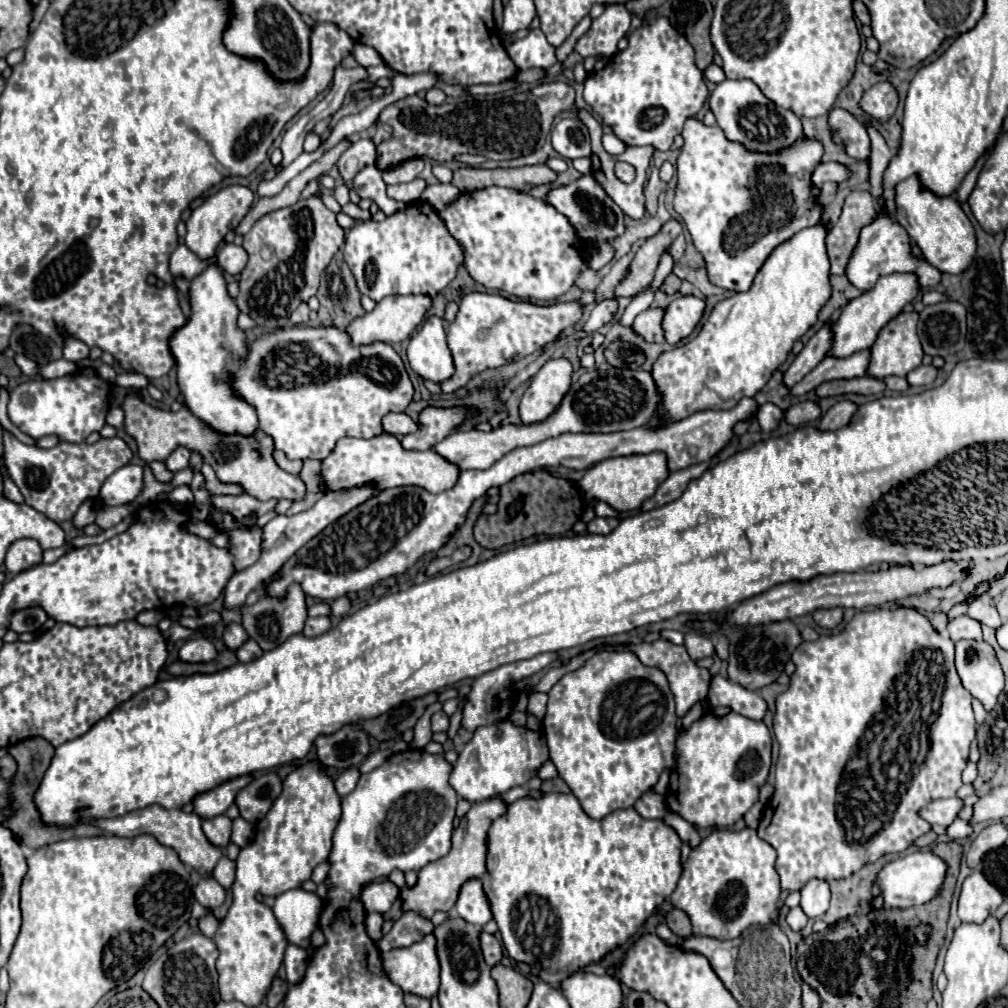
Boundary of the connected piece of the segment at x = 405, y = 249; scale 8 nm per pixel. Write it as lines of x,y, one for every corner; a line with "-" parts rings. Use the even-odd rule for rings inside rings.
424,201
410,203
404,211
398,211
384,221
356,221
350,233
346,235
344,261
348,263
356,285
362,295
368,295
374,301
382,301
388,295
436,295
440,293
454,277
462,265
464,253
458,241
448,233
446,225
438,213

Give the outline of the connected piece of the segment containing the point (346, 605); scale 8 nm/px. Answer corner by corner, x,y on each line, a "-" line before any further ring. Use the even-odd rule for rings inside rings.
348,597
334,599
334,601
332,601
332,607
330,607
330,611
332,611
334,617
344,617
344,615
348,613
348,609
350,609
350,601
348,601

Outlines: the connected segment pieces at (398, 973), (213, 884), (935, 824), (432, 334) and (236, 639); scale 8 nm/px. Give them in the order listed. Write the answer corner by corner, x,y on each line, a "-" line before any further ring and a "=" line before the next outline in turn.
426,935
412,947
394,949
382,955
388,977
406,993
432,999
440,987
440,963
436,957
436,939
=
206,877
206,879
198,881
198,885
194,887
194,895
196,895
196,901
200,905
204,905
208,909
214,909
214,907
220,907
224,903
226,891
216,879
=
950,797
950,799
938,799
930,805
926,805
924,809
920,809
920,815
928,821
934,831
938,835
946,834
946,829
960,813
960,809
964,807
960,797
=
430,315
412,333
406,347
410,367
422,377
434,383
446,381
454,375
454,363
446,345
446,331
438,315
=
228,623
226,629
224,629
224,635
222,635
224,643
228,649
238,649
246,639
248,639
248,633
244,631
244,627
240,623

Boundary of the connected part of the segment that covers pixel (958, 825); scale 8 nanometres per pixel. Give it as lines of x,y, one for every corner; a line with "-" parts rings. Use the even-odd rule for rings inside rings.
956,819
950,827
948,827
948,837
950,839
966,839
974,833
972,825
968,821
962,821
962,819

